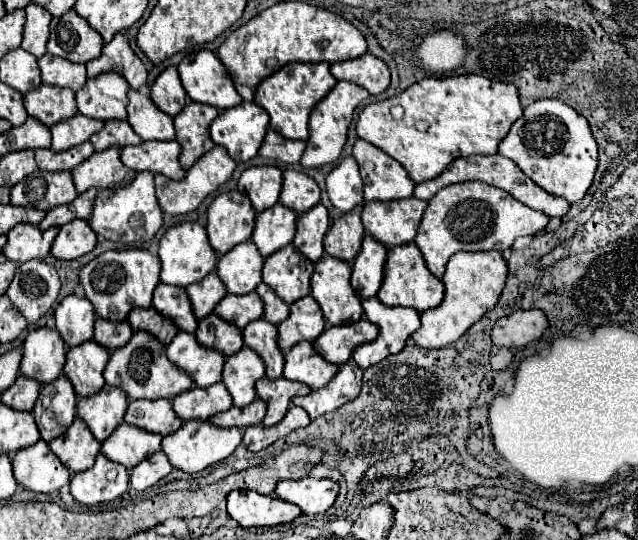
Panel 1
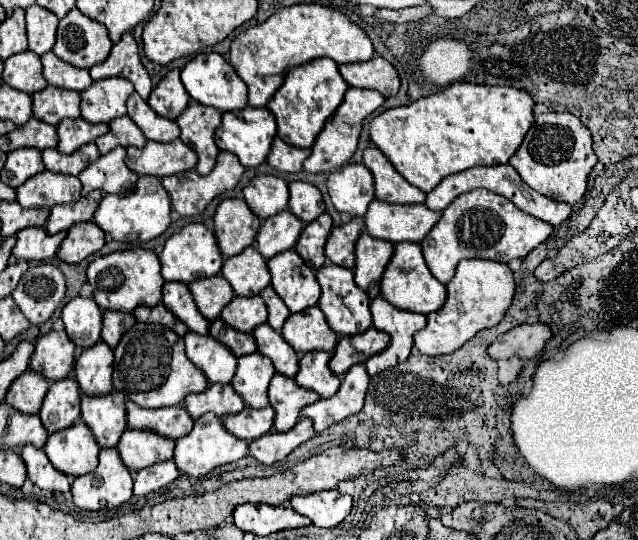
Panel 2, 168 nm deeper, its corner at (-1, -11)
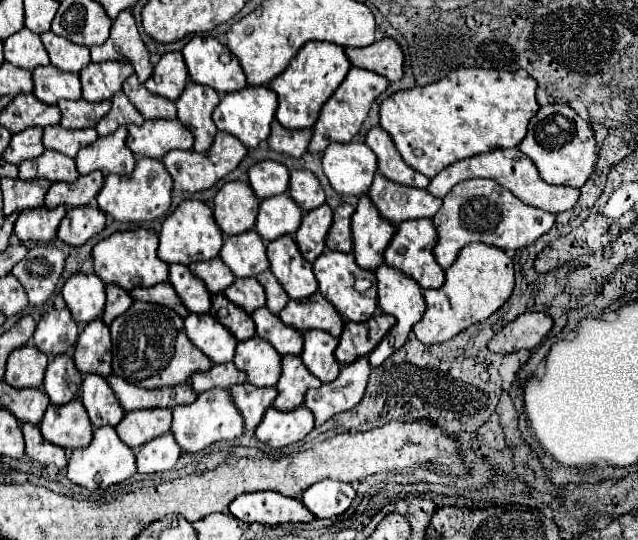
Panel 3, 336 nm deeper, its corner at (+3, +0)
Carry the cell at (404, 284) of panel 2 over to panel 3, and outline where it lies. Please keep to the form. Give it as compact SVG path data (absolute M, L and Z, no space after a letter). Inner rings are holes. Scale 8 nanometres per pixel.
M431 219L403 221L401 225L397 225L397 233L391 239L389 247L385 249L385 263L395 269L401 269L409 277L417 279L421 289L437 289L445 281L445 271L435 261L435 255L433 255L435 243L437 243L437 231L435 231L435 225Z

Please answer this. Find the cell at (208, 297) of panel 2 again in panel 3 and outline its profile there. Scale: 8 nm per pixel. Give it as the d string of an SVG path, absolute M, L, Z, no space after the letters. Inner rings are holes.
M215 257L215 259L211 259L211 261L191 263L189 267L191 267L191 271L193 271L199 279L205 281L209 293L221 293L221 291L225 291L225 289L235 281L231 269L229 269L219 257Z

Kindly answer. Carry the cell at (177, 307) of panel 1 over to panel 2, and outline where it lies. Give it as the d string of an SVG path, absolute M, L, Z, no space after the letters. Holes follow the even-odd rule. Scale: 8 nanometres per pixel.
M165 284L163 286L163 306L173 312L191 332L205 336L209 330L209 322L201 316L199 308L195 306L191 292L185 284Z

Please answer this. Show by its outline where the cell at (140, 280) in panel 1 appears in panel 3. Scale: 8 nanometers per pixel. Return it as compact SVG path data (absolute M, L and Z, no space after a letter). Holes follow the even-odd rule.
M133 229L113 233L111 237L99 241L93 247L95 273L103 279L103 283L115 283L125 287L127 291L135 287L153 287L157 283L167 281L169 265L157 257L157 233L153 229Z

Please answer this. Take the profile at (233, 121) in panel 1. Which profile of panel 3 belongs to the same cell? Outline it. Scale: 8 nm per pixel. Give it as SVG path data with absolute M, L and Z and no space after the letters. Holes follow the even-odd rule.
M249 85L241 91L225 93L221 97L219 105L213 111L213 123L217 125L219 131L227 131L235 135L245 147L251 149L269 137L269 125L275 117L275 109L277 109L277 93L273 93L273 89L265 85L257 85L257 87Z

